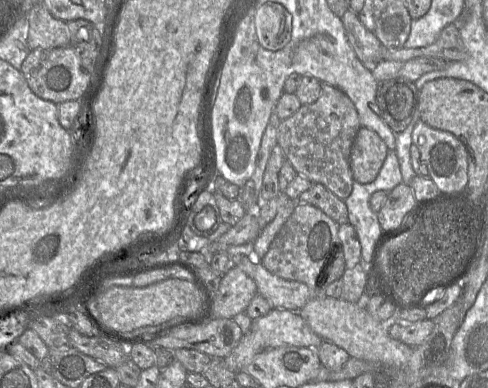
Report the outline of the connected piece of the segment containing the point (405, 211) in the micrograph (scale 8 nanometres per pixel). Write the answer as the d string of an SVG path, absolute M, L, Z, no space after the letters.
M400 183L389 191L387 200L377 213L382 230L391 231L403 225L416 202L409 184Z

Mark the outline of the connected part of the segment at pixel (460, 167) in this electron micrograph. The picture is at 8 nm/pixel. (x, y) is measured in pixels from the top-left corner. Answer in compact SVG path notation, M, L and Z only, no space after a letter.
M421 120L415 125L411 138L419 149L420 159L427 168L429 178L437 188L447 193L450 199L469 200L468 153L465 145L452 133L432 128Z

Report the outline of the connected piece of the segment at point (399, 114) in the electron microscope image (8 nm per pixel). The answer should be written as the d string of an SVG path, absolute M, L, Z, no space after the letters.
M401 76L379 83L379 115L394 134L403 132L412 120L418 107L418 93L415 83Z

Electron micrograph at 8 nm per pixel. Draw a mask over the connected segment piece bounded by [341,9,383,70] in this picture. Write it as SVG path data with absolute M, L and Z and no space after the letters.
M351 9L341 18L347 40L358 59L368 68L374 69L382 60L383 45L375 34L369 31Z

